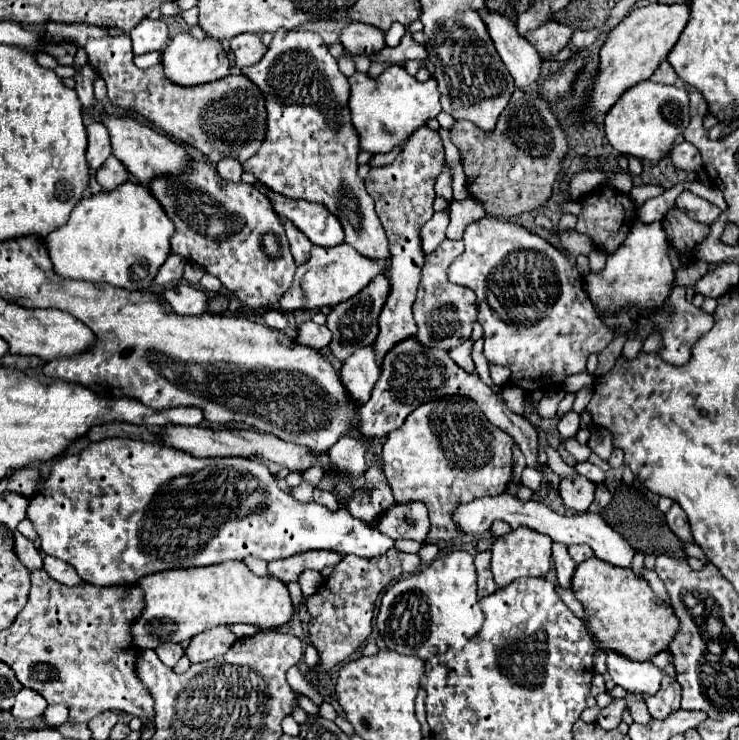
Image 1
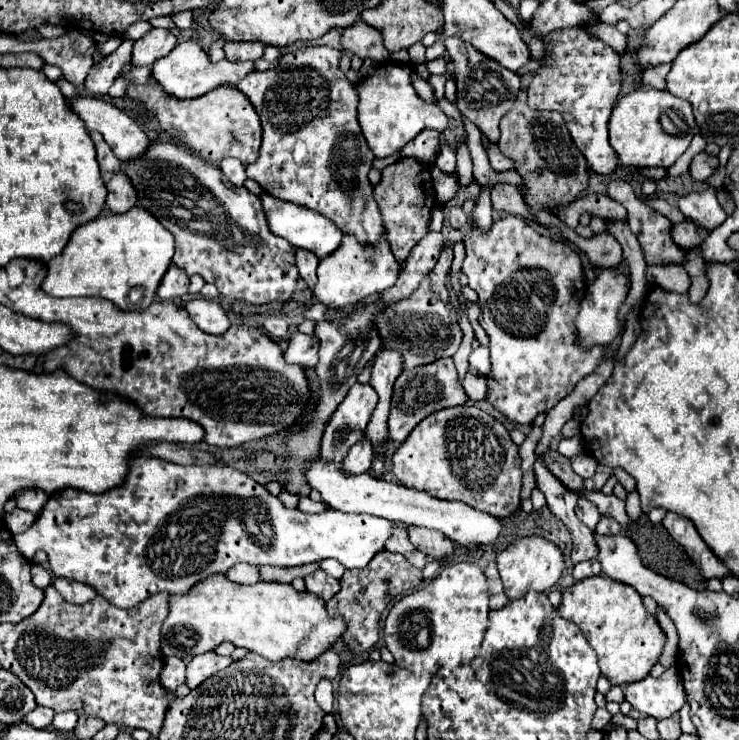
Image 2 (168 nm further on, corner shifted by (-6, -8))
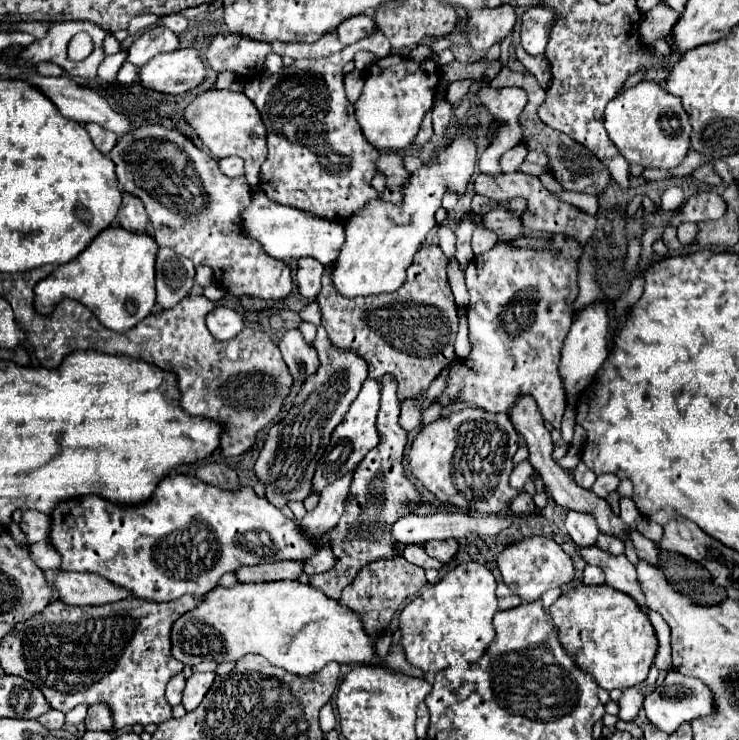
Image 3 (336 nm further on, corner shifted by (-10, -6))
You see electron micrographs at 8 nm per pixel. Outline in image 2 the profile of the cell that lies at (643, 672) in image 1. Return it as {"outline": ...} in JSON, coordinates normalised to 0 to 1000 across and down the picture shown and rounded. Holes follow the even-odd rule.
{"outline":[[[905,903],[897,914],[876,914],[846,927],[846,946],[873,968],[905,970],[927,949],[930,938],[916,903]]]}

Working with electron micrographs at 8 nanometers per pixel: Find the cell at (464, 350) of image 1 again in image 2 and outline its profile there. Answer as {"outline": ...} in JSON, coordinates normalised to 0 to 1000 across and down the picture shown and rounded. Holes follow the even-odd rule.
{"outline":[[[635,495],[629,514],[627,514],[627,524],[640,543],[656,541],[656,535],[659,535],[659,508],[648,505],[640,495]]]}

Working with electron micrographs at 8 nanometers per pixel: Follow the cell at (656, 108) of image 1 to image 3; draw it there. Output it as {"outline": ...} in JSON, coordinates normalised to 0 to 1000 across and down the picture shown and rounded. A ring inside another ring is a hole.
{"outline":[[[867,108],[862,116],[843,122],[821,141],[819,173],[843,214],[870,227],[908,230],[919,224],[932,205],[935,168],[922,135],[881,108]]]}

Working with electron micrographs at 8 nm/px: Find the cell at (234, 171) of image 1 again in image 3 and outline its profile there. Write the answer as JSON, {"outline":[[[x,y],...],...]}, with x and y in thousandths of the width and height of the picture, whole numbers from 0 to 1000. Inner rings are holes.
{"outline":[[[307,211],[296,216],[296,230],[310,241],[321,241],[329,235],[329,216],[323,211]]]}

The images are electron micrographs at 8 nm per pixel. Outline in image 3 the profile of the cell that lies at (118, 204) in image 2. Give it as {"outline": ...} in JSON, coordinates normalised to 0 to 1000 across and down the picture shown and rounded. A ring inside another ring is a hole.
{"outline":[[[166,259],[166,276],[161,281],[161,303],[164,308],[180,314],[180,316],[199,316],[202,314],[202,295],[196,286],[194,273],[188,268]]]}

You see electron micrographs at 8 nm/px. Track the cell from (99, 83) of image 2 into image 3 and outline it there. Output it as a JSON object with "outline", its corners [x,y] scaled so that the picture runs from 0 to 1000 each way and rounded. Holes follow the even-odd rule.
{"outline":[[[161,70],[161,73],[145,76],[145,78],[137,84],[137,89],[134,89],[134,105],[137,105],[137,108],[145,108],[145,111],[156,108],[156,103],[158,103],[158,97],[161,97],[161,92],[164,92],[164,86],[166,86],[169,81],[172,81],[172,70]]]}

